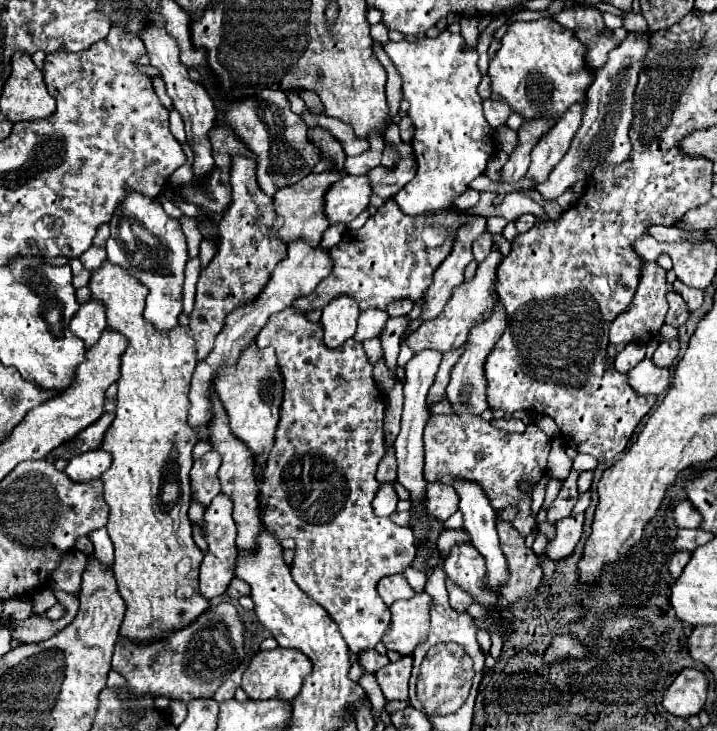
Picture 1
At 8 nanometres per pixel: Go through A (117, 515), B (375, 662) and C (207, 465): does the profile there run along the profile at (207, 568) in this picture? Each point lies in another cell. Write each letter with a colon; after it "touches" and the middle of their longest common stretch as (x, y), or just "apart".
A: touches (198, 582)
B: apart
C: touches (213, 498)

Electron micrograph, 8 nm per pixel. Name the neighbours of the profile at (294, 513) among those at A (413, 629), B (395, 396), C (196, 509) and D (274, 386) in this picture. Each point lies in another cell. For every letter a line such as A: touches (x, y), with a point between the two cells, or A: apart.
A: touches (389, 623)
B: touches (383, 422)
C: apart
D: touches (282, 395)

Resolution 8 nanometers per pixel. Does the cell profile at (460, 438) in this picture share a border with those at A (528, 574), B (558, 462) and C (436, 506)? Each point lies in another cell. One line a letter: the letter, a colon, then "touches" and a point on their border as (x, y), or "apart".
A: touches (516, 530)
B: touches (548, 455)
C: touches (441, 483)

